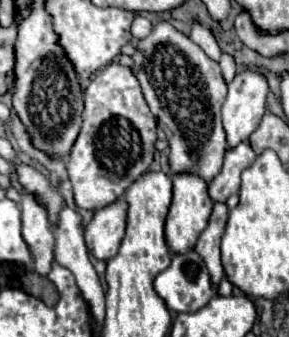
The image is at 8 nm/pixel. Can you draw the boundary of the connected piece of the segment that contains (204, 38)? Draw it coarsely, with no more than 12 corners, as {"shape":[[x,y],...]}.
{"shape":[[199,23],[191,25],[189,37],[219,61],[221,49],[213,33]]}

